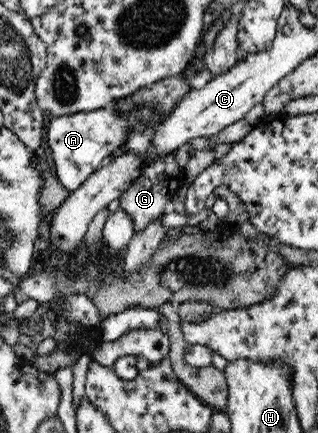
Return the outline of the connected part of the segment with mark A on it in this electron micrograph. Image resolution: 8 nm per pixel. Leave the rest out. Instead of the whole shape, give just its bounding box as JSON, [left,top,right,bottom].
[47,107,153,191]

